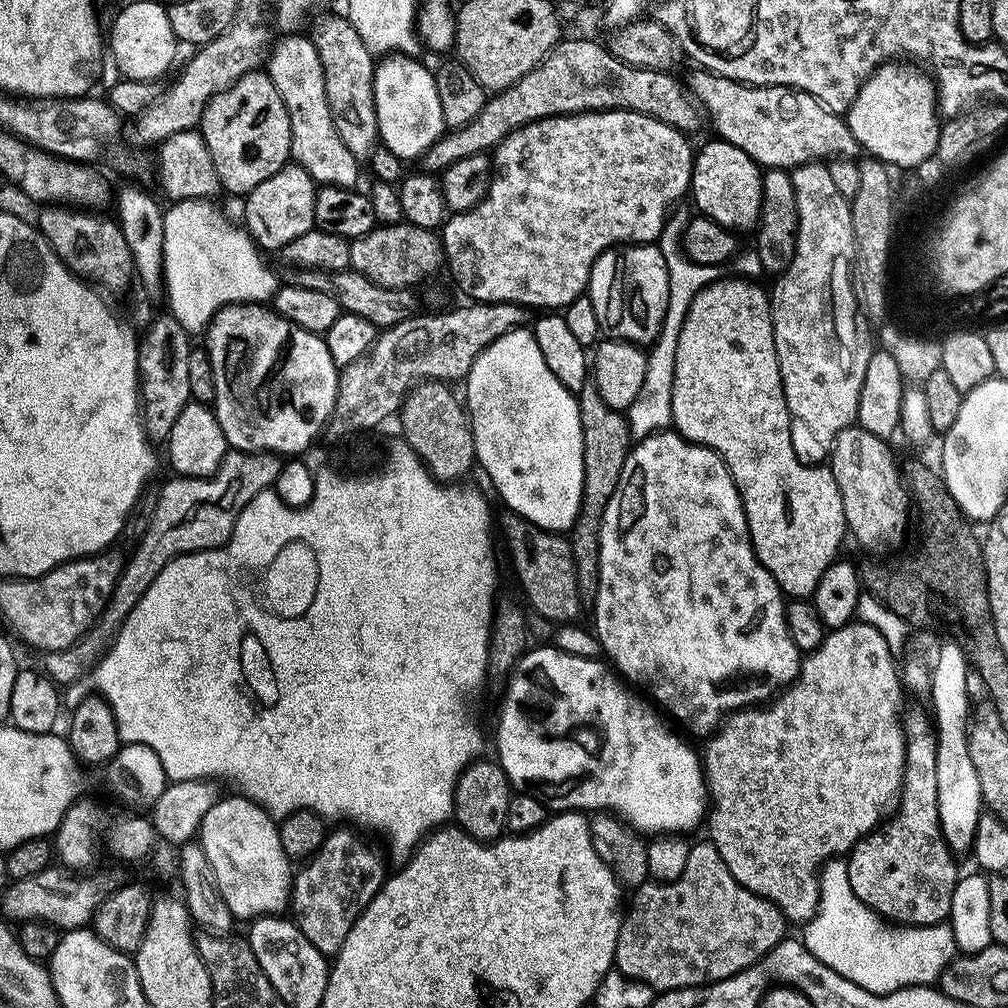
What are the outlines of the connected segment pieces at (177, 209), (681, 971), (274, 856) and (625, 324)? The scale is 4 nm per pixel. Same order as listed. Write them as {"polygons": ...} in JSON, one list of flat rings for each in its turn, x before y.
{"polygons":[[[211,199,178,200,164,213,163,295,168,296,167,311,175,314,189,333,203,333,219,308,228,304,258,304,276,295,278,281,260,257,261,249,236,224,231,224]],[[710,842,692,844,690,858,678,878,669,884,645,882,635,889,632,905,627,905,620,922,616,947,615,971,628,980,649,984,657,993,693,988,699,984,713,984,722,978,730,978,750,965,757,964,768,951,785,939,786,921,782,910,766,898,742,886,730,874,726,862]],[[239,794,227,796,217,800,214,806,210,806,210,810,202,818,198,829,198,843,205,851,210,866,213,867,221,897,229,906,232,915,240,920,244,919,244,922,251,921,258,916,283,913,290,904,294,868,282,850,277,821,247,796]],[[656,244,624,246,619,250,608,248,594,262,586,295,594,302,594,314,598,314,600,331,605,337,613,340,628,340,631,344,641,346,651,346,662,330,662,318,666,318,666,302,668,301,666,258,662,258]]]}

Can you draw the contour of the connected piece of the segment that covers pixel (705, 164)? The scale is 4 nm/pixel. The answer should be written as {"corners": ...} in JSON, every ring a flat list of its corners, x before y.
{"corners":[[712,138,709,144,704,144,695,153,692,161,692,186,690,200,695,211,701,216,708,216,714,222,718,222,724,228,741,230,740,228,755,229,760,223,760,211,762,210,762,182,764,177,762,169,756,161,750,158,738,146,719,138]]}

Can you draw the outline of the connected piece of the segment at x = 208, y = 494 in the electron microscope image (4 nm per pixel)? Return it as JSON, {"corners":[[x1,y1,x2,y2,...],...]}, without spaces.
{"corners":[[230,450,212,476,173,475,172,480,166,481,156,496,148,529,145,530,140,545,133,550,132,557,129,560,127,557,108,604,100,611,100,617,70,647,49,652,43,657,43,671,48,679,60,686,72,684,84,675,85,679,111,648,124,619,128,617,130,610,134,610,134,606,138,606,142,594,146,594,160,571,178,556,223,549,232,539,232,528,240,517,240,511,258,494,269,491,275,485,281,467,281,457,275,452]]}

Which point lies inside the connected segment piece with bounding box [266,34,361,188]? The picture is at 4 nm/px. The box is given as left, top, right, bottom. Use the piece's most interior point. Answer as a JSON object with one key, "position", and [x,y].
{"position":[293,65]}

